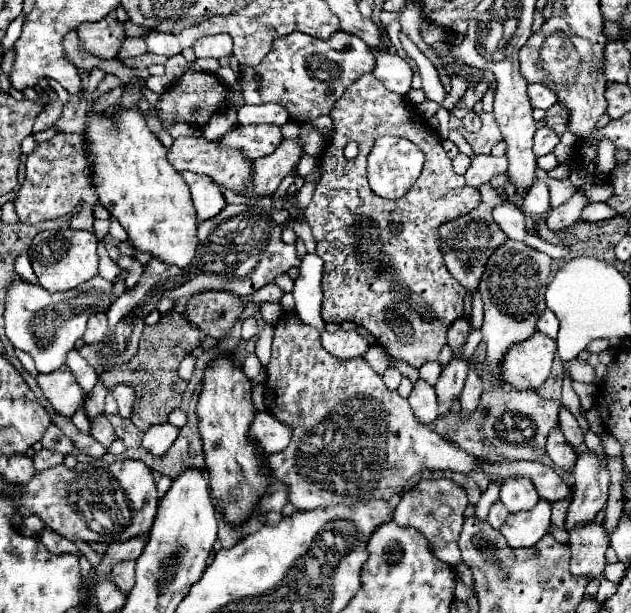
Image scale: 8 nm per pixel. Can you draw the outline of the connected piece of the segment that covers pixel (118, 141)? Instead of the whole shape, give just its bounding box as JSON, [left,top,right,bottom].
[84,109,198,269]

